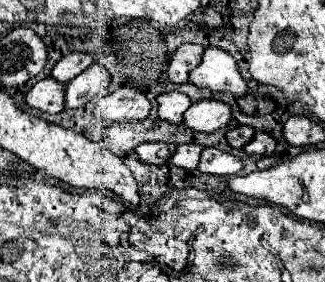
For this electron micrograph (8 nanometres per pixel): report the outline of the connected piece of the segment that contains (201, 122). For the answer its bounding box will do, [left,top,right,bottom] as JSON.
[183,100,231,134]

